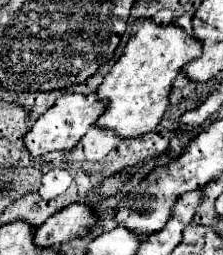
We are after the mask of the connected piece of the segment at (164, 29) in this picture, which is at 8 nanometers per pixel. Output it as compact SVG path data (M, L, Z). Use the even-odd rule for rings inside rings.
M150 18L140 22L138 32L130 36L122 56L100 84L98 98L108 98L108 108L96 124L114 130L122 138L136 138L152 132L168 110L174 78L180 74L184 64L200 58L200 54L202 42L194 36L188 36L184 28L176 24L156 24Z

